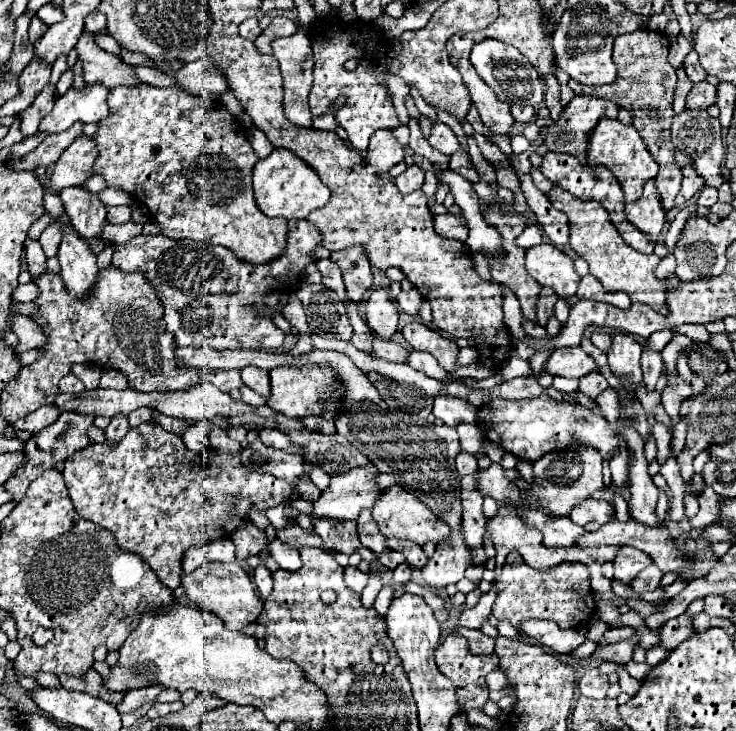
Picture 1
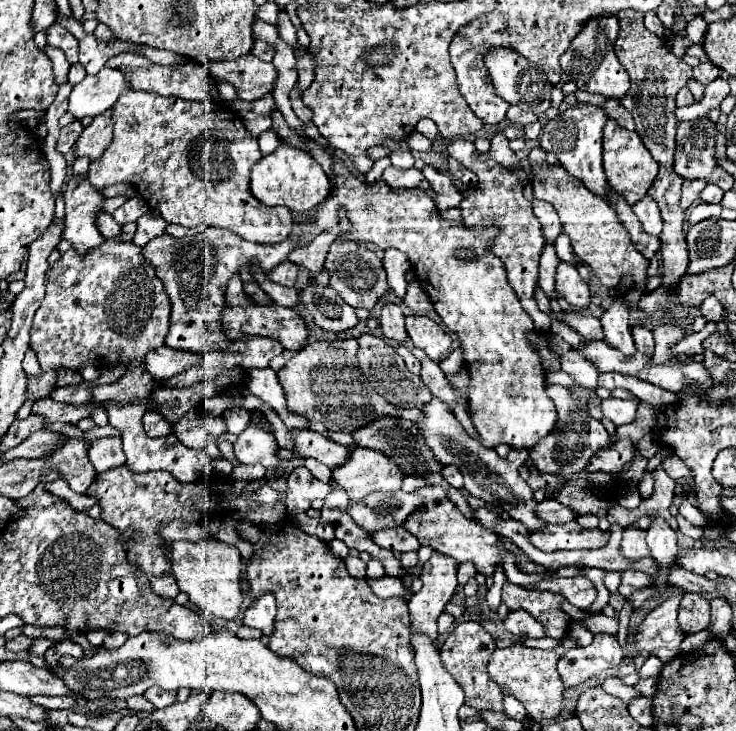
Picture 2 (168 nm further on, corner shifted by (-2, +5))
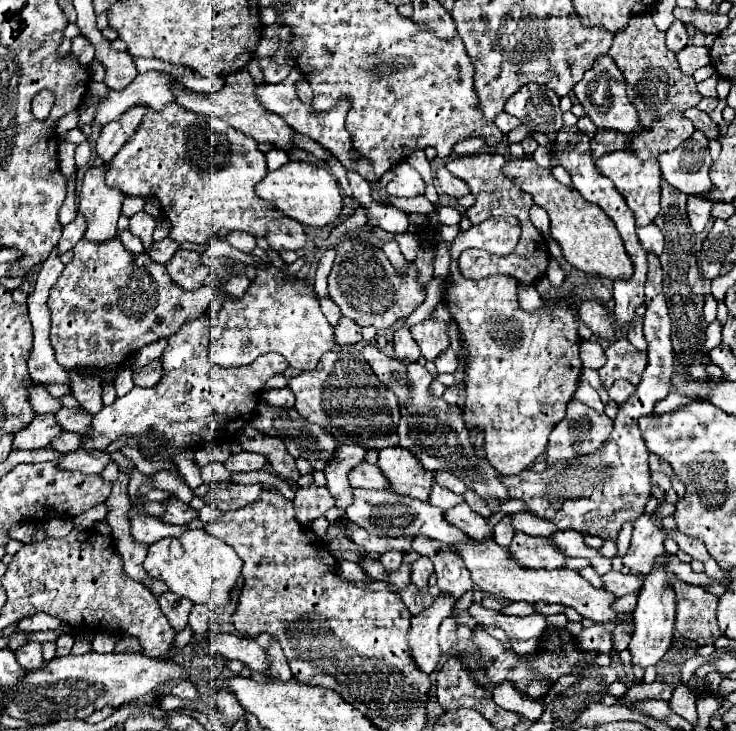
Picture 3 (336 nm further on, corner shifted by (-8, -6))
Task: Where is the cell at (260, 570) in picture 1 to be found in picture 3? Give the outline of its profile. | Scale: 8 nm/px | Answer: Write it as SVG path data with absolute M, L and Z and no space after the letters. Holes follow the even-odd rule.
M276 638L270 640L270 644L266 648L266 654L268 654L268 660L270 660L270 670L268 670L266 676L276 676L280 680L292 678L292 672L290 672L288 664L286 664L284 652L282 652L282 648L280 648L280 644L278 644Z

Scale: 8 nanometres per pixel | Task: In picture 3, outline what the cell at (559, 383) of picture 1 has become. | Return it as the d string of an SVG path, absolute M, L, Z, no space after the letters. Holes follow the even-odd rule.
M626 338L610 342L608 362L598 370L604 390L608 390L612 382L620 378L638 384L646 368L646 362L646 352L636 352L636 348L632 348L632 344L628 344Z

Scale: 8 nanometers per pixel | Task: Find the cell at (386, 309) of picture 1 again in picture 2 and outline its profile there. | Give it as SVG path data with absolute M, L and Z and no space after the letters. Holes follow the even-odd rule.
M384 305L382 313L380 313L380 327L384 337L392 339L392 341L406 341L406 327L404 327L404 313L400 309L400 305Z

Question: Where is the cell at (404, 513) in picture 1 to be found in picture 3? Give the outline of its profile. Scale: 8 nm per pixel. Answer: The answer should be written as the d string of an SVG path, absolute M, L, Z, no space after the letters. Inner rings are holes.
M468 540L468 542L460 542L454 544L456 554L464 560L466 568L472 574L472 582L476 584L478 590L494 594L498 598L516 602L516 600L524 600L530 604L536 602L550 602L550 604L564 604L574 608L578 614L582 614L584 618L590 618L594 622L606 622L606 620L614 620L618 624L626 622L628 616L626 614L614 614L610 604L614 600L614 596L606 590L596 590L588 580L584 580L578 572L568 570L568 568L560 568L560 570L534 570L534 568L524 568L520 566L510 550L506 546L496 544L494 540Z

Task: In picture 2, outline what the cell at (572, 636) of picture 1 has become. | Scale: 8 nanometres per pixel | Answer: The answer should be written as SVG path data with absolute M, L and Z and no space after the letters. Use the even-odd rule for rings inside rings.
M514 609L504 617L504 627L512 635L526 635L526 637L544 637L542 625L524 609Z

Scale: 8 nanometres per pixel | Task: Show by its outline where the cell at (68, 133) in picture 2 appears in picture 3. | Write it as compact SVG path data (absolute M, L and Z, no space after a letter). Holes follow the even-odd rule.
M88 142L78 144L78 146L76 146L76 166L80 168L80 166L88 164L90 158L92 158L92 148L90 148L90 144L88 144Z

